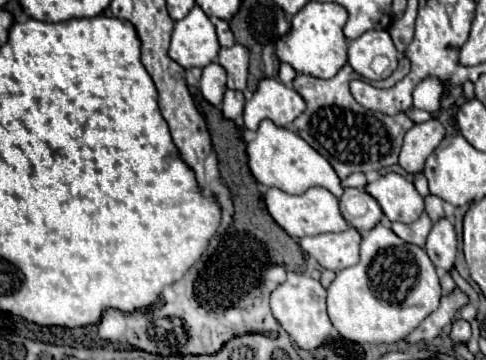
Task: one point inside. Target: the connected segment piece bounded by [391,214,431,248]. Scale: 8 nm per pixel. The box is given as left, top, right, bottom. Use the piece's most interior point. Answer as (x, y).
(416, 232)

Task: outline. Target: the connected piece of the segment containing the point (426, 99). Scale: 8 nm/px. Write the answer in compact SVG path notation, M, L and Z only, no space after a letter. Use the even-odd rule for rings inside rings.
M425 78L423 82L417 84L413 92L413 106L427 112L435 112L441 104L441 96L443 96L443 84L437 78Z

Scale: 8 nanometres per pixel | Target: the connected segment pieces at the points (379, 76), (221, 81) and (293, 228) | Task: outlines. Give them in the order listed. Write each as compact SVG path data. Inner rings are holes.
M369 30L349 40L349 64L367 80L383 80L397 68L397 50L387 30Z
M213 62L209 66L203 68L203 76L201 76L201 82L199 82L199 90L203 94L203 98L213 104L213 106L219 106L221 100L223 100L223 94L227 90L225 86L227 82L227 74L223 72L223 66Z
M269 188L265 190L265 204L273 220L293 238L303 238L303 236L315 236L323 232L343 232L349 228L347 220L339 212L339 200L325 188L309 188L305 194L293 196L287 194L279 188Z

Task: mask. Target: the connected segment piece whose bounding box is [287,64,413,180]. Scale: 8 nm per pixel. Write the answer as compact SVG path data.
M345 64L329 80L297 74L297 78L293 80L293 88L307 102L307 110L293 124L287 126L305 142L309 142L323 158L327 158L327 162L335 168L341 180L345 180L353 172L377 172L381 168L397 164L403 136L413 126L411 118L405 112L387 116L359 106L349 92L349 82L351 82L349 64Z

